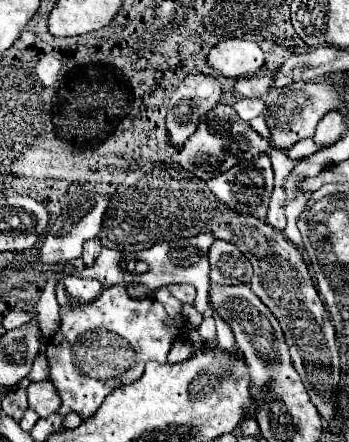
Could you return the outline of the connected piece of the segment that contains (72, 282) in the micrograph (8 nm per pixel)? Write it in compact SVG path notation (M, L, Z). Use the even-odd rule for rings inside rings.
M68 276L64 280L64 286L66 286L66 292L72 296L72 298L78 298L78 300L84 300L84 302L92 302L100 296L102 292L102 284L96 282L96 278L80 278L80 276Z

